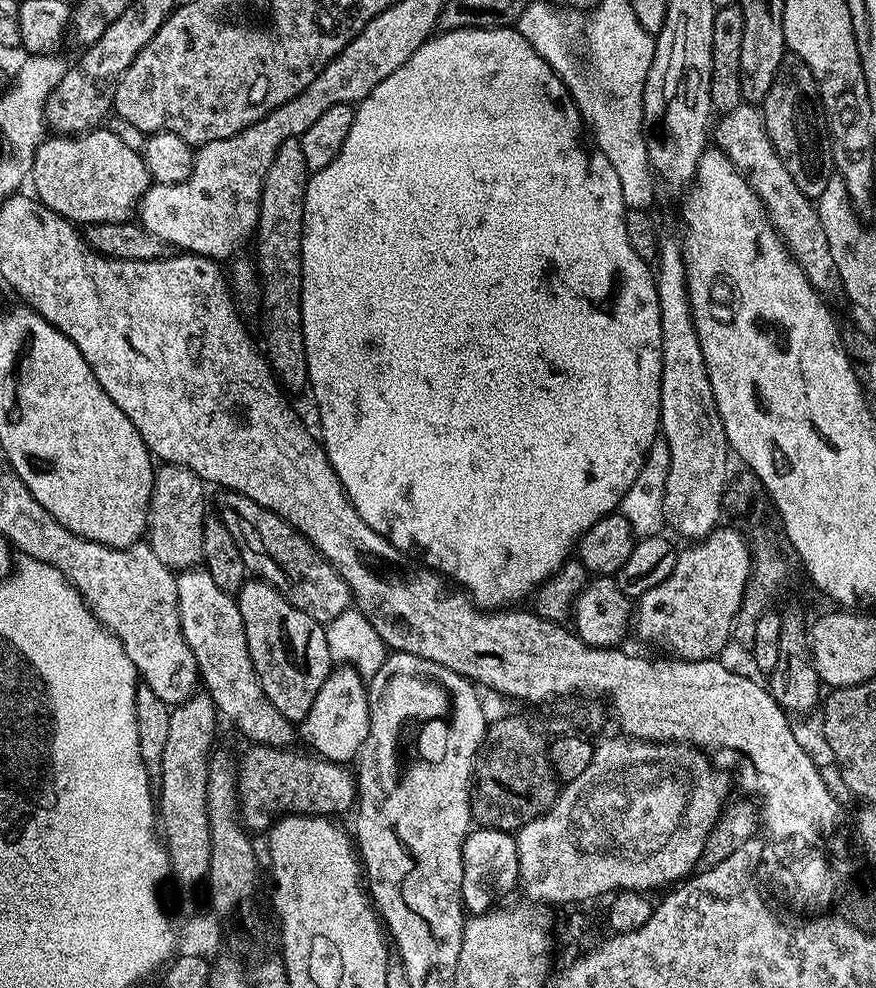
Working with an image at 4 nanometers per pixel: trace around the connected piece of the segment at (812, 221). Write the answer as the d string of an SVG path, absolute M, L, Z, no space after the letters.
M742 102L734 110L723 113L717 122L712 132L715 145L726 153L728 160L747 178L748 184L758 194L772 227L780 233L785 248L799 262L808 281L829 301L843 301L842 278L838 274L838 266L834 266L834 254L830 254L830 242L826 242L826 230L822 230L817 205L809 196L802 194L794 178L790 178L790 170L786 170L784 160L770 142L763 113L755 105Z

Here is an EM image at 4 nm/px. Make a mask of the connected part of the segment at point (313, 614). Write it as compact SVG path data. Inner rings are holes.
M231 490L219 494L215 515L224 523L226 530L230 530L244 559L245 569L253 577L267 580L298 610L322 625L329 624L338 614L350 608L352 592L346 582L300 531L288 525L278 514L258 506L258 502L242 494Z

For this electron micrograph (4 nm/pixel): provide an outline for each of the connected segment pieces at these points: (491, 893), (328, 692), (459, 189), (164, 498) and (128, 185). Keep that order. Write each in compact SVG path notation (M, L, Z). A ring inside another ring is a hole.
M473 827L462 846L462 890L460 898L465 913L490 912L501 903L503 896L517 891L520 883L518 846L513 833L493 828Z
M341 665L335 667L326 682L322 684L321 690L314 698L314 703L310 708L310 713L306 718L299 721L298 736L308 742L312 748L311 751L317 755L323 756L324 759L334 761L336 763L349 763L359 755L361 746L365 744L365 740L369 734L369 702L367 683L359 671L349 665Z
M510 27L510 28L463 28L463 29L462 29L462 30L454 30L454 31L453 31L453 32L445 32L445 31L441 31L441 32L440 32L440 33L439 33L439 34L436 34L436 35L433 35L433 36L432 36L432 37L431 37L431 38L429 38L429 40L427 40L427 42L425 42L425 44L424 44L424 45L423 45L423 46L421 46L421 47L420 47L420 48L419 48L419 49L418 49L418 50L414 50L414 54L413 54L413 55L412 55L412 56L411 56L411 58L410 58L410 59L408 59L408 60L407 60L407 62L405 62L405 63L404 63L404 64L403 64L403 65L402 65L402 66L398 66L398 70L394 70L394 74L390 74L390 78L386 78L386 79L385 79L385 80L383 80L383 81L382 81L382 82L378 82L378 86L374 86L374 90L370 90L370 94L369 94L369 95L368 95L368 97L367 97L367 98L366 98L366 99L364 99L364 100L361 100L361 101L359 101L359 103L357 103L357 104L356 104L356 105L355 105L355 109L356 109L356 113L355 113L355 114L354 114L354 122L353 122L353 123L352 123L352 125L351 125L351 126L350 126L350 134L346 134L346 142L342 142L342 150L338 150L338 158L334 158L334 162L330 162L330 166L322 166L322 170L318 170L318 171L317 171L317 172L313 172L313 173L311 173L311 175L309 175L309 177L308 177L308 185L307 185L307 186L306 186L306 194L305 194L305 195L304 195L304 233L303 233L303 234L302 234L302 286L301 286L301 287L300 287L300 305L301 305L301 306L302 306L302 334L303 334L303 335L304 335L304 341L305 341L305 342L306 342L306 366L307 366L307 367L308 367L308 388L309 388L309 389L310 389L310 392L313 392L313 394L314 394L314 395L316 395L316 404L317 404L317 406L318 406L318 407L320 407L320 432L319 432L319 431L318 431L318 436L319 436L319 439L320 439L320 440L321 440L321 441L322 441L322 443L323 443L323 446L324 446L324 452L325 452L325 454L326 454L326 455L328 455L328 461L329 461L329 462L330 462L330 466L331 466L331 467L332 467L332 468L333 468L333 470L335 470L335 472L336 472L336 473L337 473L337 474L338 474L338 478L339 478L339 479L340 479L340 485L341 485L341 486L342 486L342 487L344 487L344 493L345 493L345 494L347 494L347 496L348 496L348 497L349 497L349 498L350 498L350 502L351 502L351 503L352 503L352 505L353 505L353 506L354 506L354 510L358 510L358 518L362 518L362 522L366 522L366 526L370 526L370 530L374 530L374 531L375 531L375 532L377 532L377 533L378 533L378 534L382 534L382 538L386 538L386 539L387 539L387 540L388 540L388 541L389 541L389 542L390 542L390 543L392 543L392 545L394 545L394 547L395 547L395 548L396 548L396 549L397 549L397 550L399 550L399 552L401 552L401 554L403 554L403 555L404 555L404 556L405 556L405 557L408 557L408 558L411 558L411 559L412 559L412 560L413 560L413 561L416 561L416 562L419 562L419 563L420 563L420 564L421 564L421 565L423 565L423 567L426 567L426 568L431 568L431 569L432 569L432 571L433 571L433 572L438 572L438 573L440 573L440 575L441 575L441 576L443 576L443 577L445 577L445 578L447 578L447 579L448 579L448 580L449 580L449 581L451 581L451 583L452 583L452 584L453 584L453 585L456 585L456 586L459 586L459 587L460 587L460 588L461 588L461 589L463 589L463 591L464 591L464 592L465 592L465 593L468 593L468 594L470 594L470 599L471 599L471 601L472 601L472 603L473 603L473 604L475 604L475 605L476 605L476 607L477 607L477 608L479 608L479 609L481 609L481 610L504 610L504 609L507 609L507 608L508 608L508 607L509 607L509 606L516 606L516 605L519 605L519 604L516 604L516 603L518 603L518 602L519 602L519 600L524 600L524 599L525 599L525 600L524 600L524 601L527 601L527 600L528 600L528 599L529 599L529 597L531 597L531 596L532 596L532 595L533 595L533 593L535 593L535 591L536 591L536 589L537 589L537 588L539 588L539 587L540 587L540 583L542 583L542 582L543 582L543 581L544 581L544 579L545 579L545 578L547 578L547 576L552 576L552 575L554 575L554 573L556 573L556 572L557 572L557 571L558 571L558 569L560 569L560 567L562 567L562 566L563 566L563 565L564 565L564 562L565 562L565 560L567 560L567 559L569 559L569 557L571 557L571 556L572 556L572 555L573 555L573 552L574 552L574 549L575 549L575 548L576 548L576 547L577 547L577 544L578 544L578 542L579 542L579 541L580 541L580 539L581 539L581 538L583 538L583 536L584 536L584 532L585 532L585 531L586 531L586 530L590 530L590 526L594 526L594 522L598 522L598 521L599 521L599 520L600 520L600 519L601 519L601 518L602 518L602 517L603 517L603 516L606 516L606 515L609 515L609 514L612 514L612 513L615 513L615 512L616 512L616 511L617 511L617 509L619 509L619 507L620 507L620 503L621 503L621 502L622 502L622 498L623 498L623 497L624 497L624 495L625 495L625 494L626 494L626 490L630 490L630 486L634 486L634 478L638 478L638 474L639 474L639 473L640 473L640 471L641 471L641 470L642 470L642 466L643 466L643 465L644 465L644 459L645 459L645 458L646 458L646 457L647 457L647 456L648 456L648 452L649 452L649 451L650 451L650 449L651 449L651 448L652 448L652 446L653 446L653 444L655 444L655 443L656 443L656 441L657 441L657 439L658 439L658 437L659 437L659 436L660 436L660 435L661 435L661 431L660 431L660 379L661 379L661 378L662 378L662 318L661 318L661 317L660 317L660 311L659 311L659 310L658 310L658 290L657 290L657 289L656 289L656 278L655 278L655 275L654 275L654 268L653 268L653 265L652 265L652 264L651 264L651 263L649 263L649 261L646 261L646 260L643 260L643 259L642 259L642 258L638 258L638 254L634 254L634 246L630 246L630 238L626 238L626 218L625 218L625 217L624 217L624 214L625 214L625 211L626 211L626 209L625 209L625 207L624 207L624 203L623 203L623 202L622 202L622 185L621 185L621 184L619 184L619 182L618 182L618 174L617 174L617 172L616 172L616 171L614 171L614 166L610 166L610 161L608 161L608 159L606 159L606 154L602 154L602 150L598 150L598 149L597 149L597 148L596 148L596 146L595 146L595 144L593 144L593 143L592 143L592 141L591 141L591 139L589 139L589 137L588 137L588 136L587 136L587 135L586 135L586 125L585 125L585 123L584 123L584 121L583 121L583 120L581 120L581 119L580 119L580 112L579 112L579 110L577 110L577 108L576 108L576 103L574 103L574 102L573 102L573 101L572 101L572 95L570 95L570 93L569 93L569 92L568 92L568 85L567 85L567 84L565 84L565 83L564 83L564 81L563 81L563 80L561 80L561 79L560 79L560 75L559 75L559 74L558 74L558 73L556 73L556 71L554 71L554 70L553 70L553 68L551 68L551 67L550 67L550 65L548 65L548 63L546 63L546 61L544 61L544 60L543 60L543 59L542 59L542 58L541 58L541 56L540 56L540 55L539 55L539 54L538 54L538 50L534 50L534 46L530 46L530 42L526 42L526 38L522 38L522 34L518 34L518 33L517 33L517 32L516 32L516 30L515 30L515 27Z
M161 463L156 468L152 501L148 507L146 543L154 550L154 554L158 556L159 561L174 572L195 568L203 561L202 544L206 519L206 513L204 513L204 491L206 491L204 481L198 478L198 474L194 474L194 470L184 467L183 464Z
M101 126L93 128L91 132L72 135L52 134L45 138L33 156L30 186L31 184L35 199L77 226L102 222L122 224L133 219L140 199L150 187L150 177L148 168L144 165L143 155L126 146L108 126Z

